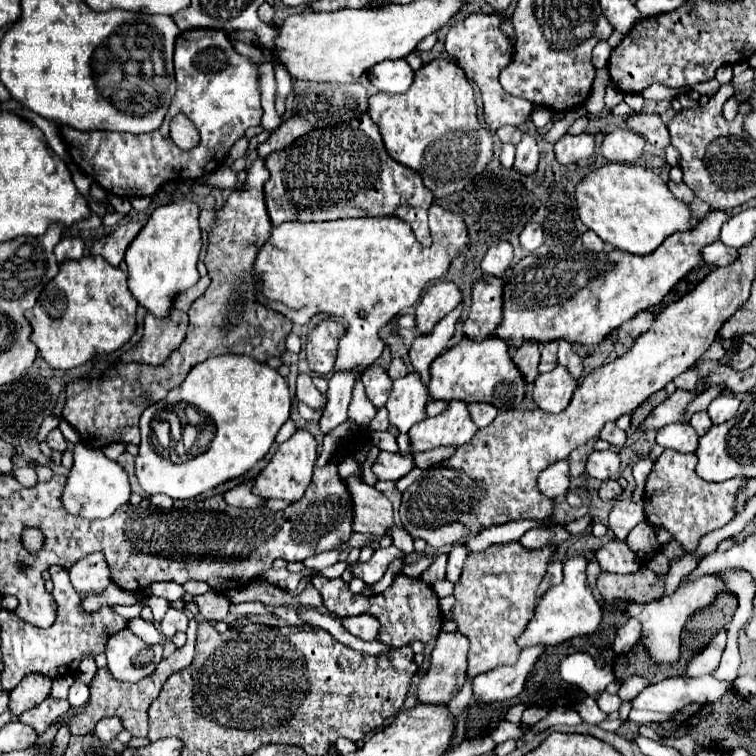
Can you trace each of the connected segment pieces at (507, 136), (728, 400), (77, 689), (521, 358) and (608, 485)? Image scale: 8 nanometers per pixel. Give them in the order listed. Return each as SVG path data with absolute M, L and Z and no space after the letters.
M500 127L500 129L496 131L496 135L500 137L502 143L512 143L512 145L516 145L516 143L520 141L520 137L522 137L522 131L520 131L518 127Z
M720 395L708 405L708 415L710 415L712 423L718 425L718 423L724 423L724 421L730 421L736 415L738 405L740 405L740 401L736 397Z
M76 681L76 683L70 687L68 701L70 701L74 707L78 707L80 703L86 703L86 701L88 701L88 687L86 687L84 683L78 683L78 681Z
M524 345L520 349L510 351L512 361L516 363L518 371L522 373L526 385L534 383L538 375L538 363L540 363L540 347L538 345Z
M614 479L602 483L602 487L600 487L600 491L598 491L598 495L600 495L602 501L616 501L616 499L622 497L622 493L624 493L624 489L622 489L622 487L618 485L618 481L614 481Z

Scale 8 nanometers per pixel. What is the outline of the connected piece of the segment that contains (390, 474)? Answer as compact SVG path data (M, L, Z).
M380 453L374 463L372 471L380 481L398 481L412 469L412 455L402 457L400 453Z

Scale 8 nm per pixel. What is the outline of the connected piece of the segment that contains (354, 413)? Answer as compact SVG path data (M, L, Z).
M358 381L354 387L354 395L352 395L352 403L348 409L348 419L354 421L356 425L368 425L376 415L376 407L372 407L372 403L368 401L362 383Z

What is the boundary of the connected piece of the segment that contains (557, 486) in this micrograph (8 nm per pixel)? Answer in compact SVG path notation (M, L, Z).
M562 459L544 469L538 477L538 487L546 497L560 497L568 493L568 483L570 483L570 461Z

